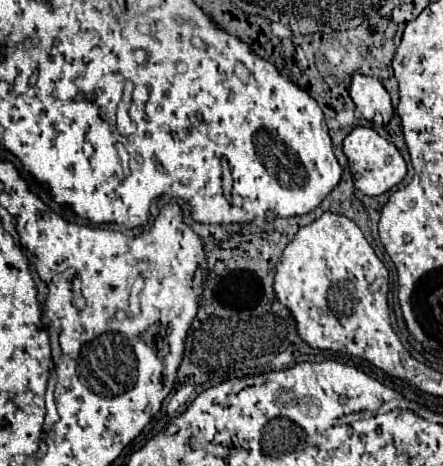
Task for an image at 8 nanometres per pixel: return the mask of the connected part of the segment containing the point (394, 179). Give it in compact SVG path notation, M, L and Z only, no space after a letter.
M357 126L345 140L343 140L343 152L349 158L349 170L353 174L355 188L361 190L367 196L379 196L397 186L405 174L407 164L401 156L401 152L395 148L395 144L387 142L383 136L379 136L373 128Z

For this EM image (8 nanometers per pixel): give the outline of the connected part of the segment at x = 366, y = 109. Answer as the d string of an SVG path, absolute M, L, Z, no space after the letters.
M355 74L353 80L351 80L349 94L351 94L357 110L369 122L373 122L373 118L377 114L381 114L383 124L387 124L393 118L391 96L389 96L389 92L385 90L385 86L377 78Z

